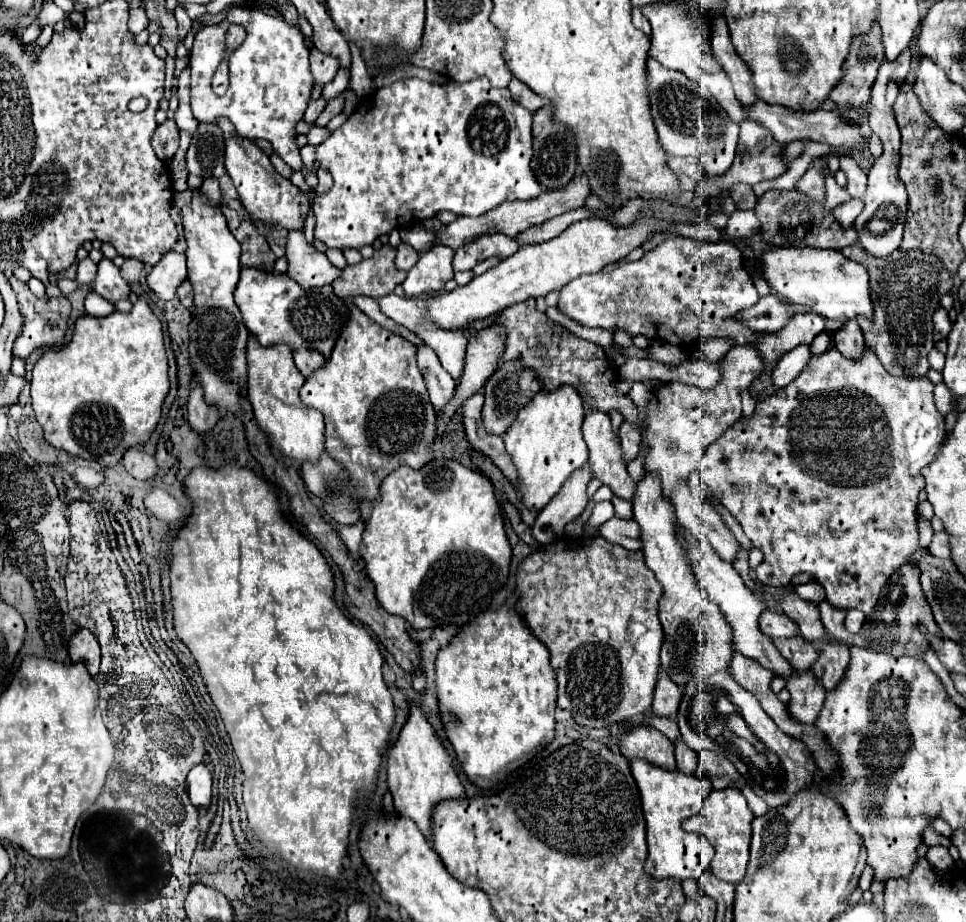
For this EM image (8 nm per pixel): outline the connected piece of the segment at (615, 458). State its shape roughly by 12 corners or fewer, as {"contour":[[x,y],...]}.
{"contour":[[584,402],[584,440],[594,478],[624,500],[636,482],[626,472],[610,416]]}

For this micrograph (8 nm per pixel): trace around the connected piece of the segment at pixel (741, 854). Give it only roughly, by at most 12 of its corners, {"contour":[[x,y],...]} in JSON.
{"contour":[[738,788],[712,790],[682,822],[708,838],[716,878],[746,874],[752,810]]}

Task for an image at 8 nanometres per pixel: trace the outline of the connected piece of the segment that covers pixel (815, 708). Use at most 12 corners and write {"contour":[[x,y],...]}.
{"contour":[[812,670],[788,676],[790,714],[814,724],[826,690]]}

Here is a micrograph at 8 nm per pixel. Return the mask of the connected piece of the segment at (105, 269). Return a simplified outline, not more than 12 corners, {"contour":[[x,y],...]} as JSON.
{"contour":[[106,258],[92,290],[110,302],[128,300],[128,282]]}

